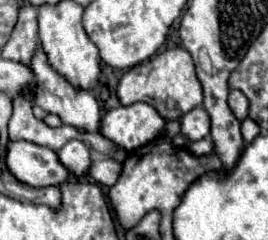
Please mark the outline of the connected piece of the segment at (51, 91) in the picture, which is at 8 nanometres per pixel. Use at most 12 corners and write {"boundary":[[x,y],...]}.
{"boundary":[[32,55],[32,101],[64,125],[98,131],[90,91],[76,89],[48,61]]}

